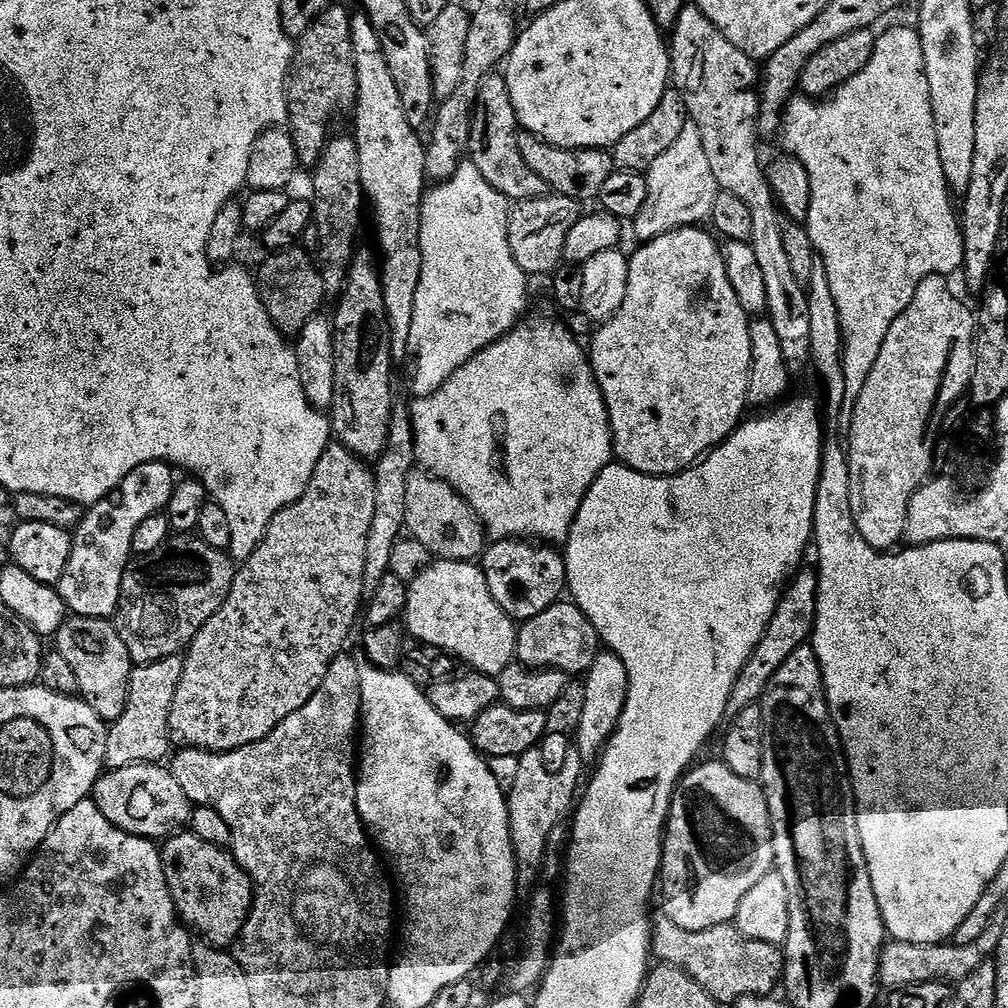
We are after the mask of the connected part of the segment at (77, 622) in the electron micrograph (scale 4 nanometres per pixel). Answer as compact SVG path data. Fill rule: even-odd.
M72 616L65 619L64 624L57 630L54 637L55 651L60 652L62 658L66 658L66 662L78 677L79 695L84 703L90 706L90 710L94 710L94 714L98 714L98 718L108 726L115 724L118 718L122 718L122 714L126 710L128 705L128 679L132 677L134 667L132 656L124 644L123 635L117 629L116 633L110 625L111 623L108 620L95 620L89 616Z

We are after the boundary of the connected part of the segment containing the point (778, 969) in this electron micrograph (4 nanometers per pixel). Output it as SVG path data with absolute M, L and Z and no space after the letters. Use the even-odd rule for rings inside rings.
M662 916L653 925L650 952L657 961L684 970L722 1006L735 1005L745 996L769 997L774 986L779 985L784 971L783 949L779 945L748 939L732 924L688 932Z

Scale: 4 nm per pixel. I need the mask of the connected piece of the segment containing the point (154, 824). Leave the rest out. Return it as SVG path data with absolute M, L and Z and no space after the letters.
M131 764L105 771L92 789L91 799L115 828L153 842L179 833L191 821L194 805L167 767Z

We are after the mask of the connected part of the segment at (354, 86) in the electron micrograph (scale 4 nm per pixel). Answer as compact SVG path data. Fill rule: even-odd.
M339 6L327 8L301 32L304 33L300 36L300 44L298 40L295 45L292 67L286 81L287 123L290 125L294 146L298 150L300 168L312 170L330 139L328 127L331 126L332 119L343 108L351 109L357 103L360 91L350 12Z

